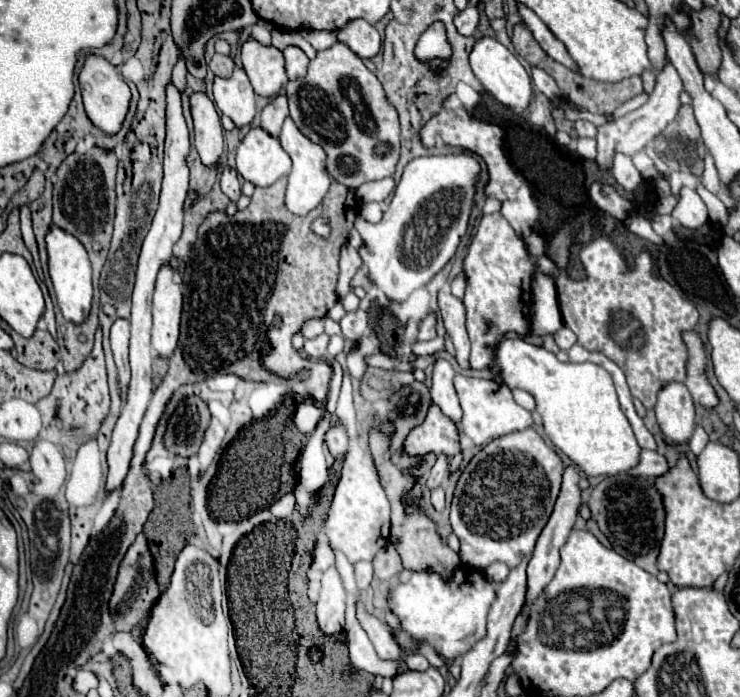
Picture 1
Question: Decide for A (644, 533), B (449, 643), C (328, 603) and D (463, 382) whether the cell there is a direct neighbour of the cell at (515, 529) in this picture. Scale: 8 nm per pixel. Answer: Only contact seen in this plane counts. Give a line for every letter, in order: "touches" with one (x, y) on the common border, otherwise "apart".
A: apart
B: touches (470, 567)
C: apart
D: touches (510, 433)

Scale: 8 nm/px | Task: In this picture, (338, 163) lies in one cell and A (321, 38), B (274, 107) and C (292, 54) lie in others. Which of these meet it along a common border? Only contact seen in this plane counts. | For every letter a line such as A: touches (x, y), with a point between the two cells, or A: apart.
A: touches (327, 48)
B: touches (287, 103)
C: touches (304, 75)

